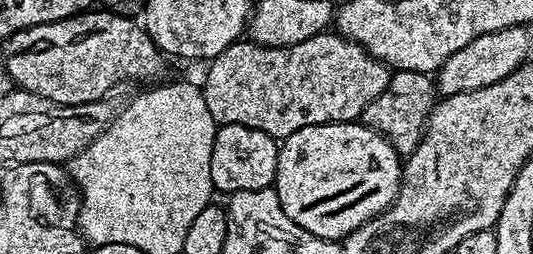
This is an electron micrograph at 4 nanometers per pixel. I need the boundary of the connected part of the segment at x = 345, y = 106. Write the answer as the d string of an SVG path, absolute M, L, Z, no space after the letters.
M323 33L287 47L262 47L253 41L239 41L209 60L207 67L210 68L206 71L206 83L201 84L201 89L215 124L248 125L268 133L275 141L284 140L308 125L361 120L367 105L384 93L392 74L391 68L368 54L360 44L337 33Z

